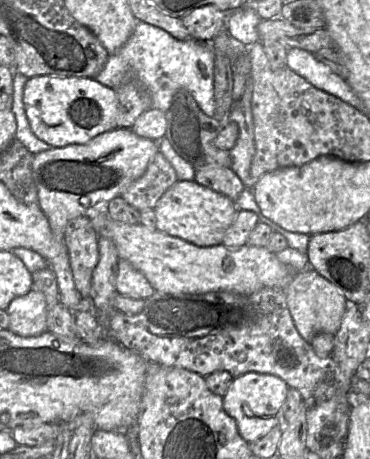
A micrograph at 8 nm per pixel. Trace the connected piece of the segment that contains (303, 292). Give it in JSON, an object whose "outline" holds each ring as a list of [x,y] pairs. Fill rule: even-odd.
{"outline":[[[309,266],[295,274],[285,292],[292,320],[304,340],[310,343],[312,338],[319,333],[333,335],[337,333],[347,308],[347,300],[332,283]]]}

